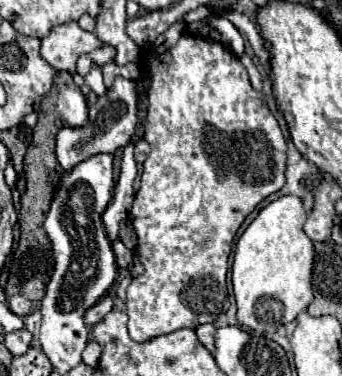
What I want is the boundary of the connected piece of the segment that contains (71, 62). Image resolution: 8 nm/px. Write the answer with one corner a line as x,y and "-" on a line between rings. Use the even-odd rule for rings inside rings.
77,22
55,26
41,42
41,56
55,70
65,70
69,74
75,74
75,62
79,56
101,48
99,40
91,32
83,30

